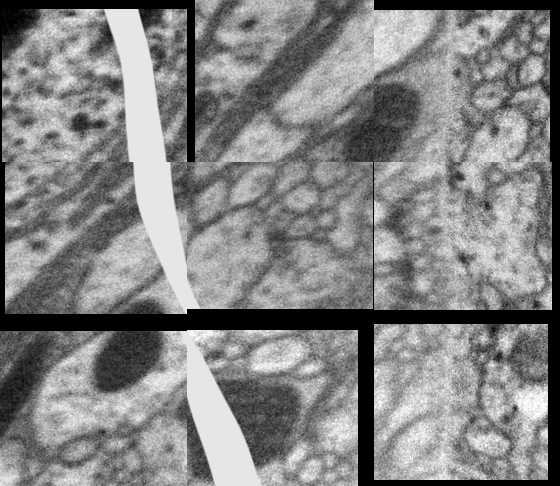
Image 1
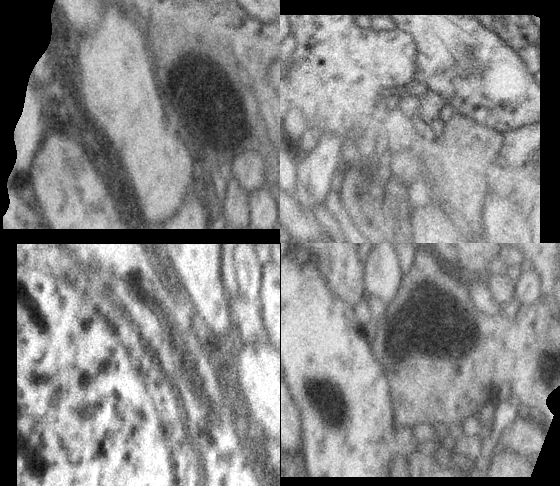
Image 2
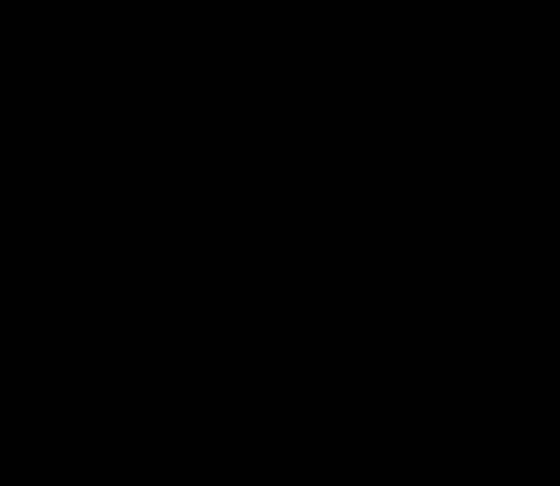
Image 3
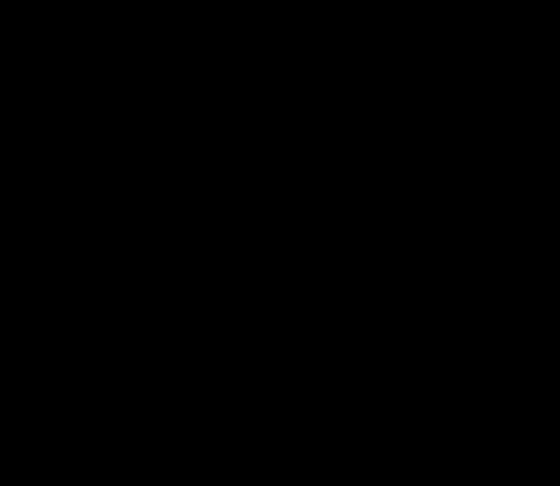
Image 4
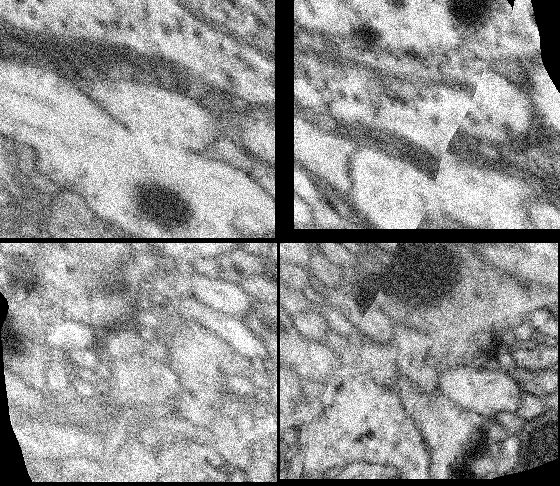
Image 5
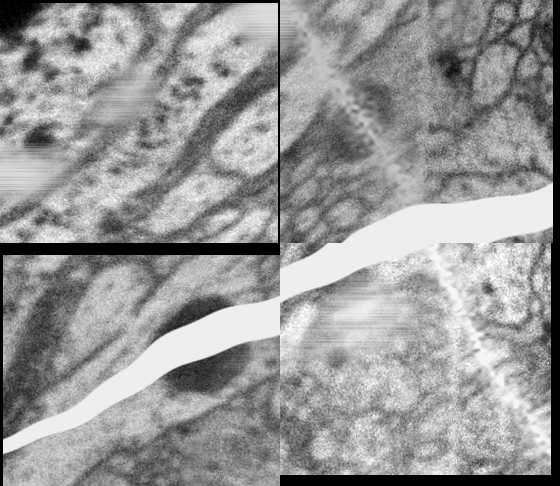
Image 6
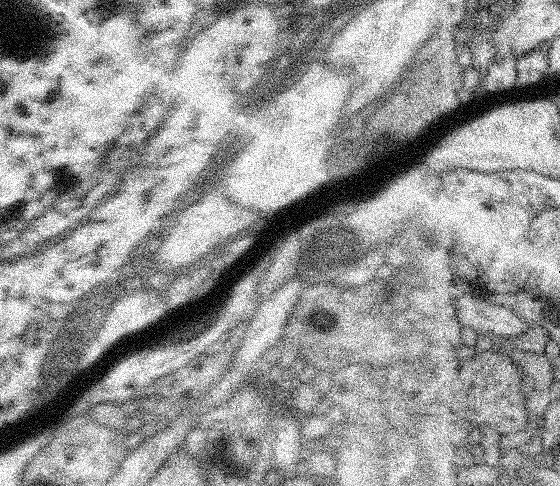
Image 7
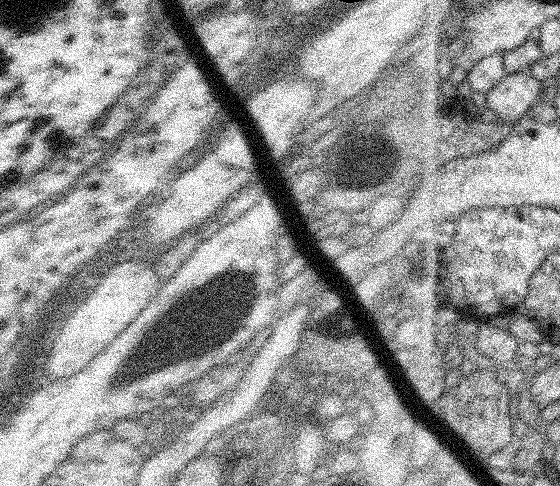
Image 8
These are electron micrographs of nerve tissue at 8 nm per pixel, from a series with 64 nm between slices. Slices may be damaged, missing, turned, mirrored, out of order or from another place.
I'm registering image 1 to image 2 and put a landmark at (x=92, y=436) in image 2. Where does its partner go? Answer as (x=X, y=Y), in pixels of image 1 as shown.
(x=10, y=135)

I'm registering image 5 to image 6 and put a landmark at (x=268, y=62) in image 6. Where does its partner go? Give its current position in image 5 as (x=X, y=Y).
(x=468, y=138)

